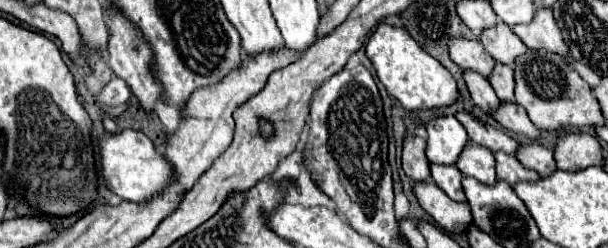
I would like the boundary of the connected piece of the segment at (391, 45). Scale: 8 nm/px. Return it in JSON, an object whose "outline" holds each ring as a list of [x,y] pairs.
{"outline":[[[380,24],[368,40],[366,54],[372,60],[376,74],[380,78],[380,82],[386,86],[388,94],[394,96],[408,112],[452,106],[460,98],[456,80],[452,78],[452,74],[438,60],[434,60],[430,54],[426,54],[416,44],[416,40],[412,40],[410,34],[402,28]]]}

